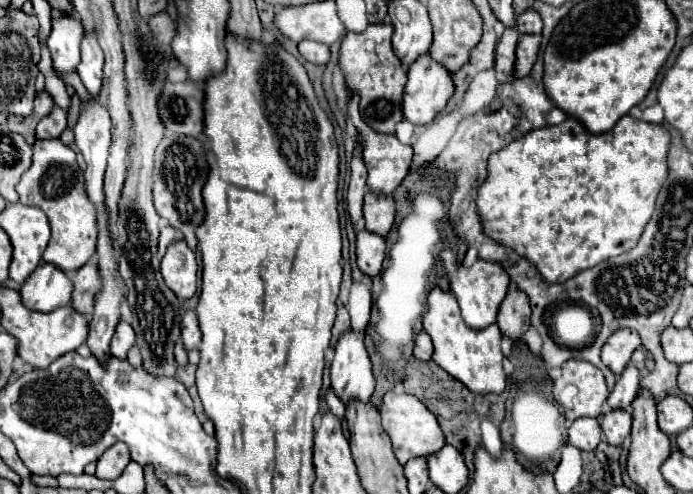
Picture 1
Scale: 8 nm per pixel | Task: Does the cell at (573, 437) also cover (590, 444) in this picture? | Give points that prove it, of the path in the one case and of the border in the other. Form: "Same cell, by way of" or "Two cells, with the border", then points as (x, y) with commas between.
Same cell, by way of (588, 447)

